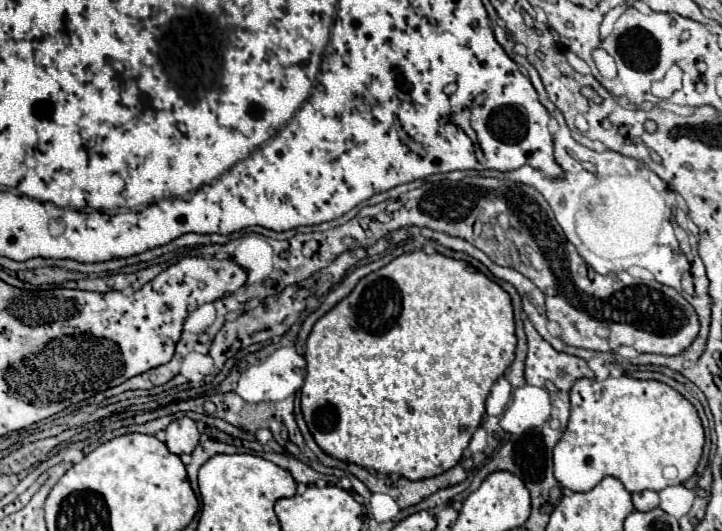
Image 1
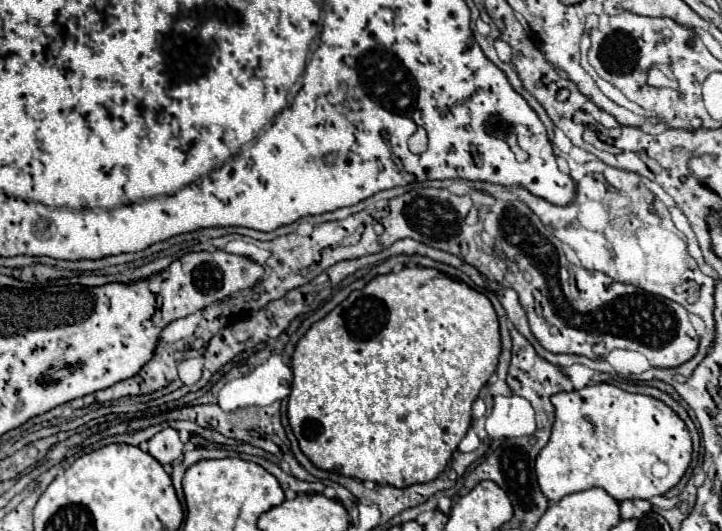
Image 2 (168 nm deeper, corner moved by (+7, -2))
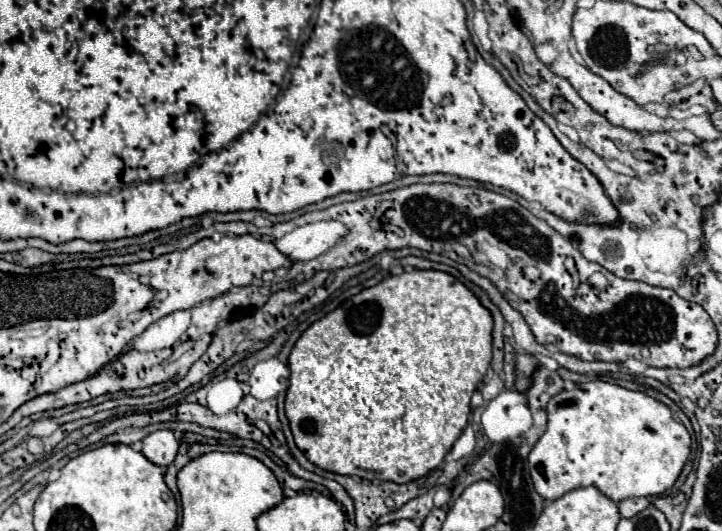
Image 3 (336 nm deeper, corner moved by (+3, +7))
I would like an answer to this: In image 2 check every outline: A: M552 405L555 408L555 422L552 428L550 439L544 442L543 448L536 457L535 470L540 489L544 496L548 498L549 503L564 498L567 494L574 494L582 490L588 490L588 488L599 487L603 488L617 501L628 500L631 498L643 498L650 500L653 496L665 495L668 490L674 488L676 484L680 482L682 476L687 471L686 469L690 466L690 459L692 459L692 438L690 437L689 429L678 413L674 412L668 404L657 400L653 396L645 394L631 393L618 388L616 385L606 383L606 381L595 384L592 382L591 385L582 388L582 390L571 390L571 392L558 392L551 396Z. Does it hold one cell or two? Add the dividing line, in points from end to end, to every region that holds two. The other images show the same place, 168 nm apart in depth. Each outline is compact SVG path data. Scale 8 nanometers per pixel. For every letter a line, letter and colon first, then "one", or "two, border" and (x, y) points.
A: one

